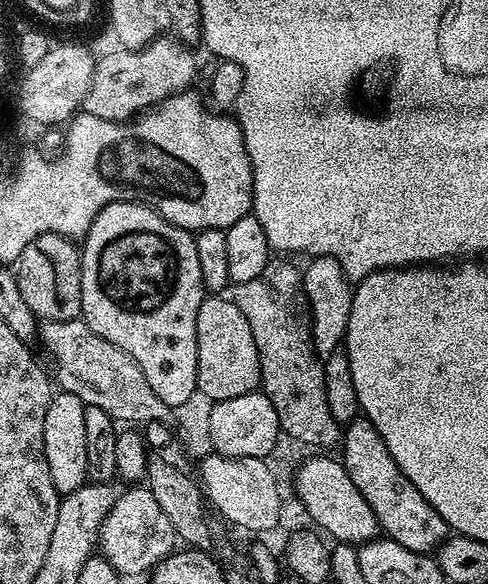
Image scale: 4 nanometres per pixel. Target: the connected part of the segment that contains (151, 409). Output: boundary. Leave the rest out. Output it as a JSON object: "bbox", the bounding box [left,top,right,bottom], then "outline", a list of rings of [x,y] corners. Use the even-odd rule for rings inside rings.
{"bbox":[39,318,174,426],"outline":[[[82,318],[59,322],[46,320],[40,326],[39,341],[40,344],[43,343],[57,367],[55,379],[57,383],[58,381],[60,383],[58,386],[62,390],[81,398],[87,406],[104,409],[105,413],[109,413],[111,419],[117,423],[127,421],[129,423],[126,424],[129,425],[161,423],[170,426],[174,424],[174,408],[171,408],[165,401],[161,400],[161,397],[157,396],[157,393],[154,393],[149,386],[149,381],[145,378],[145,373],[141,371],[141,367],[119,346],[115,346],[112,342],[105,341],[99,334],[93,333]]]}

